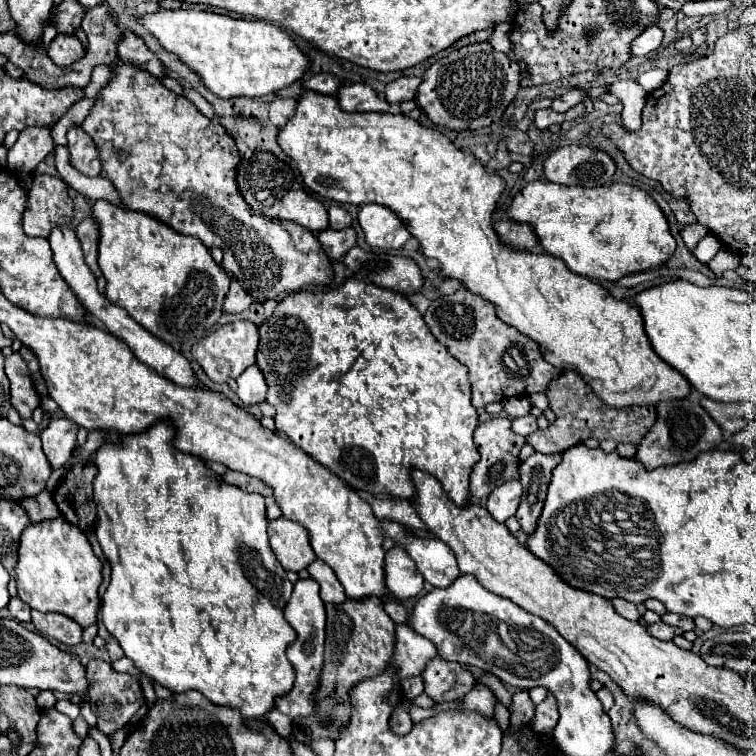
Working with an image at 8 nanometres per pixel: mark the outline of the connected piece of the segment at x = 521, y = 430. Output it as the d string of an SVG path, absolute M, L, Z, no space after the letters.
M525 415L525 417L519 417L519 419L513 419L513 431L517 435L523 435L523 437L535 433L537 431L537 417Z

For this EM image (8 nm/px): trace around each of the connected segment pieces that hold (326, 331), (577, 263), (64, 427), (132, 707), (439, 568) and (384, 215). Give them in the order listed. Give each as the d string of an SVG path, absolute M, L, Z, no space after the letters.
M347 279L339 289L329 291L297 291L289 293L273 311L273 315L259 327L259 349L257 349L257 365L269 385L267 403L275 407L275 429L279 433L285 433L297 447L301 447L305 453L309 453L315 461L331 469L337 477L341 477L345 483L349 483L353 489L367 491L371 495L391 495L397 499L407 499L417 495L415 485L411 481L411 471L427 471L433 477L437 477L443 485L443 489L449 493L449 497L465 507L469 503L469 473L473 465L479 461L479 451L473 443L473 431L479 423L477 409L471 405L471 385L467 377L467 367L459 365L455 357L431 337L423 315L413 307L413 303L393 289L381 289L373 283L365 283L359 279Z
M533 181L515 195L507 215L533 225L545 253L561 257L569 271L593 281L619 281L625 275L659 267L675 251L663 211L649 193L635 185L613 183L587 189Z
M53 417L49 427L41 433L43 451L45 451L53 471L61 469L69 461L69 457L77 445L77 441L75 441L77 429L79 427L73 421L67 421L65 417Z
M93 659L87 663L85 667L87 673L87 697L91 703L93 713L97 715L97 725L105 735L113 735L119 727L123 727L135 713L137 709L143 705L143 691L141 685L135 677L131 677L129 673L117 673L109 663L105 663L103 659Z
M381 521L381 525L385 535L395 539L397 545L401 545L415 559L419 573L433 587L445 589L461 575L453 551L441 539L417 539L413 535L407 535L405 527L395 521Z
M365 205L359 211L359 225L371 247L399 249L411 237L399 217L381 205Z

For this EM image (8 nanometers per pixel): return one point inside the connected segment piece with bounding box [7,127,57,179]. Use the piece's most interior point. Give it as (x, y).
(33, 145)

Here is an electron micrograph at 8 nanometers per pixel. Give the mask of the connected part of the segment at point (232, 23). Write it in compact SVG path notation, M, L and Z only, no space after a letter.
M159 11L139 19L159 43L187 63L217 97L263 97L277 93L301 79L309 69L309 57L281 27L267 21L233 19L209 11Z

